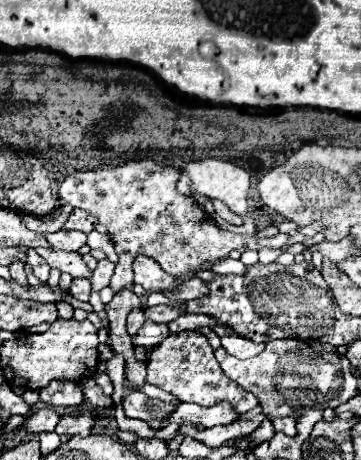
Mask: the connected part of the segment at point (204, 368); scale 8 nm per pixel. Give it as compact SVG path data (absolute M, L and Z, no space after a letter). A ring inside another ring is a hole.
M180 331L180 333L168 335L164 343L160 343L158 347L152 349L152 353L146 359L146 365L148 365L146 381L150 385L162 387L162 389L174 393L182 401L198 403L204 407L228 401L228 403L232 403L236 413L246 413L258 405L258 401L256 401L256 397L252 397L252 393L236 387L236 383L230 381L222 373L206 335L202 335L200 331Z

